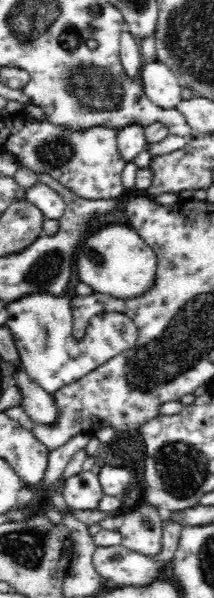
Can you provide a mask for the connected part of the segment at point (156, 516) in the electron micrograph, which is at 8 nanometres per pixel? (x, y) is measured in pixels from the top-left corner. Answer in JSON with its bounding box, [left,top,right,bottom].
[118,498,163,556]

